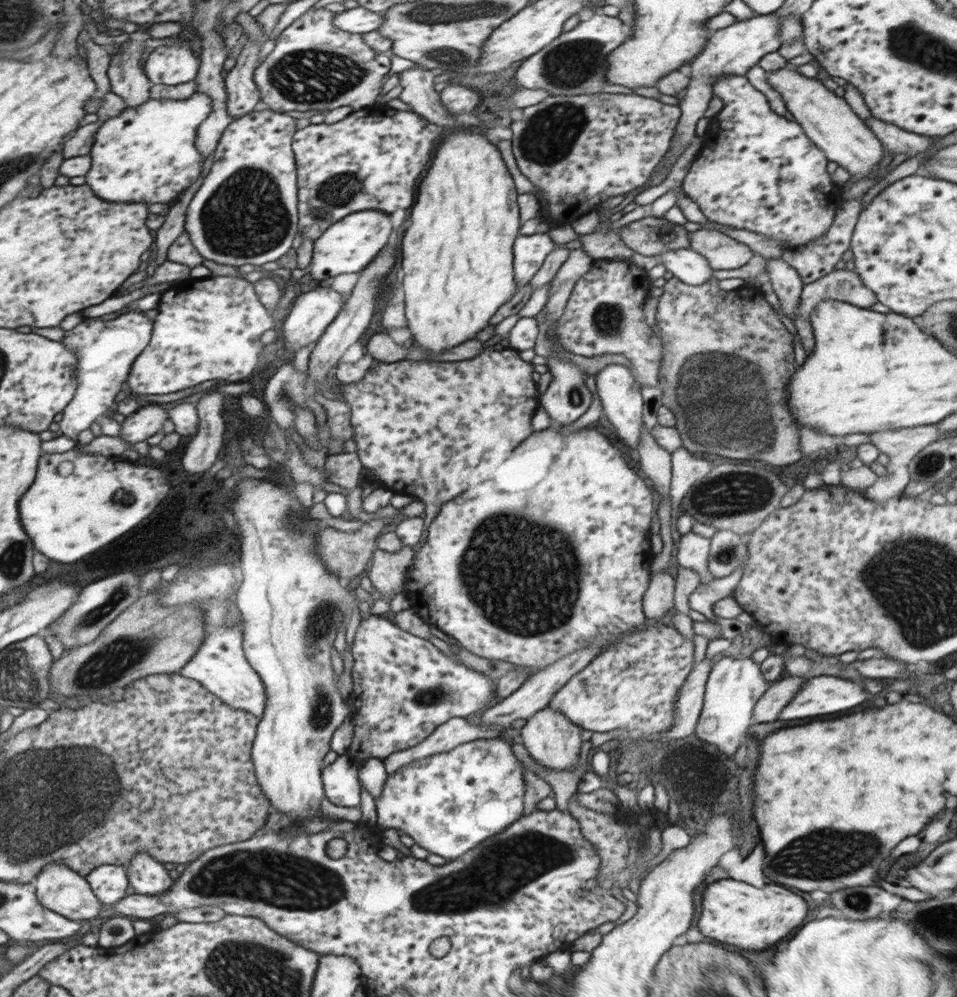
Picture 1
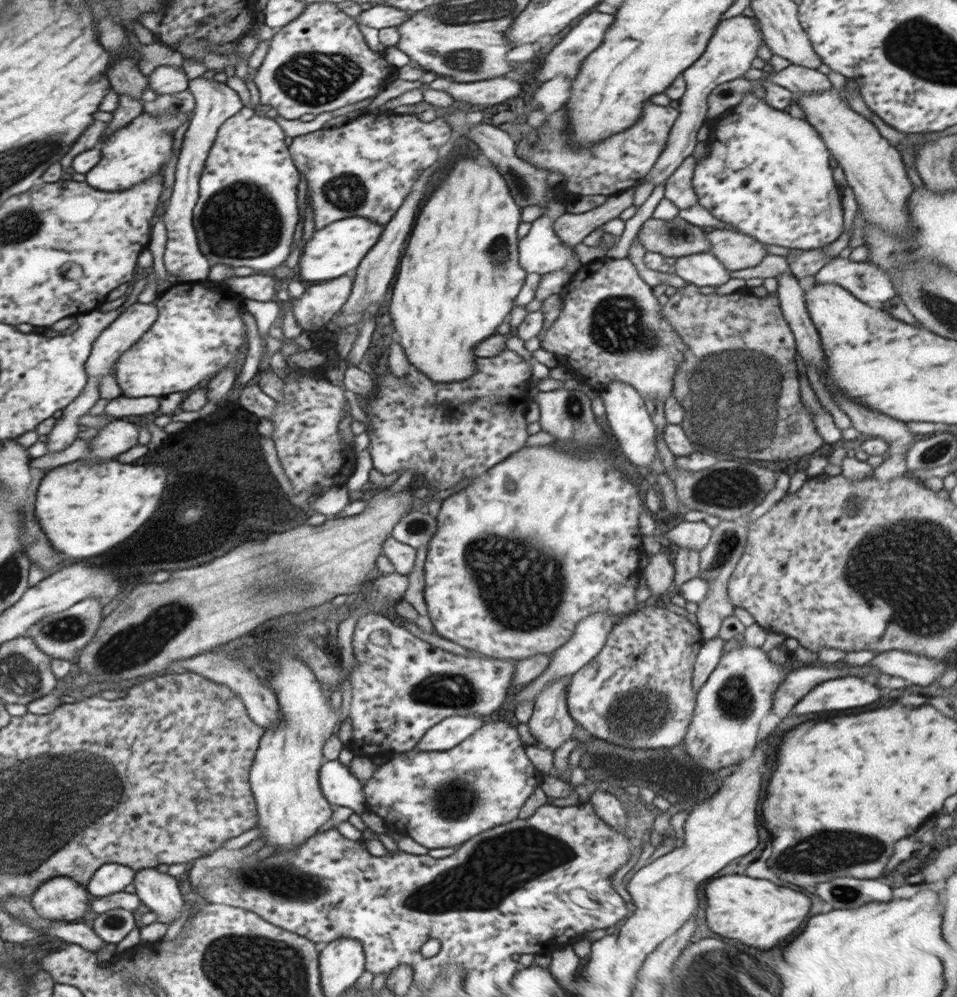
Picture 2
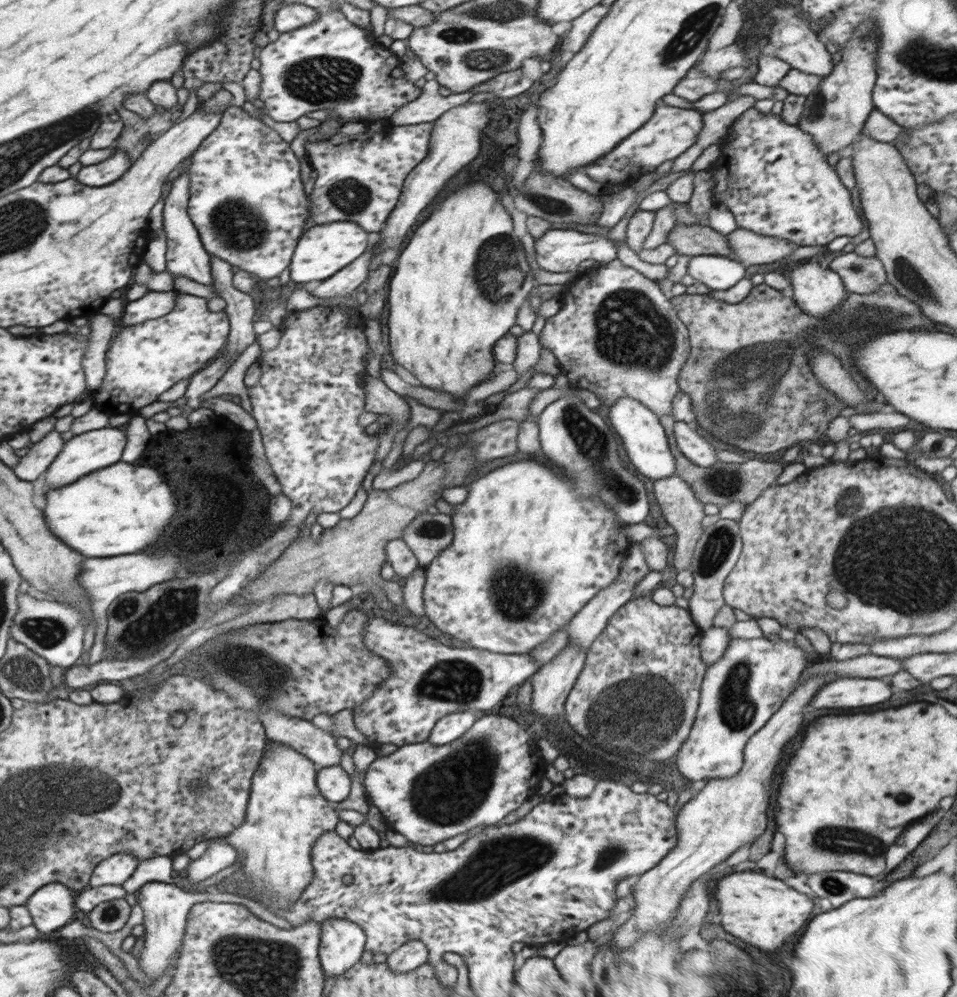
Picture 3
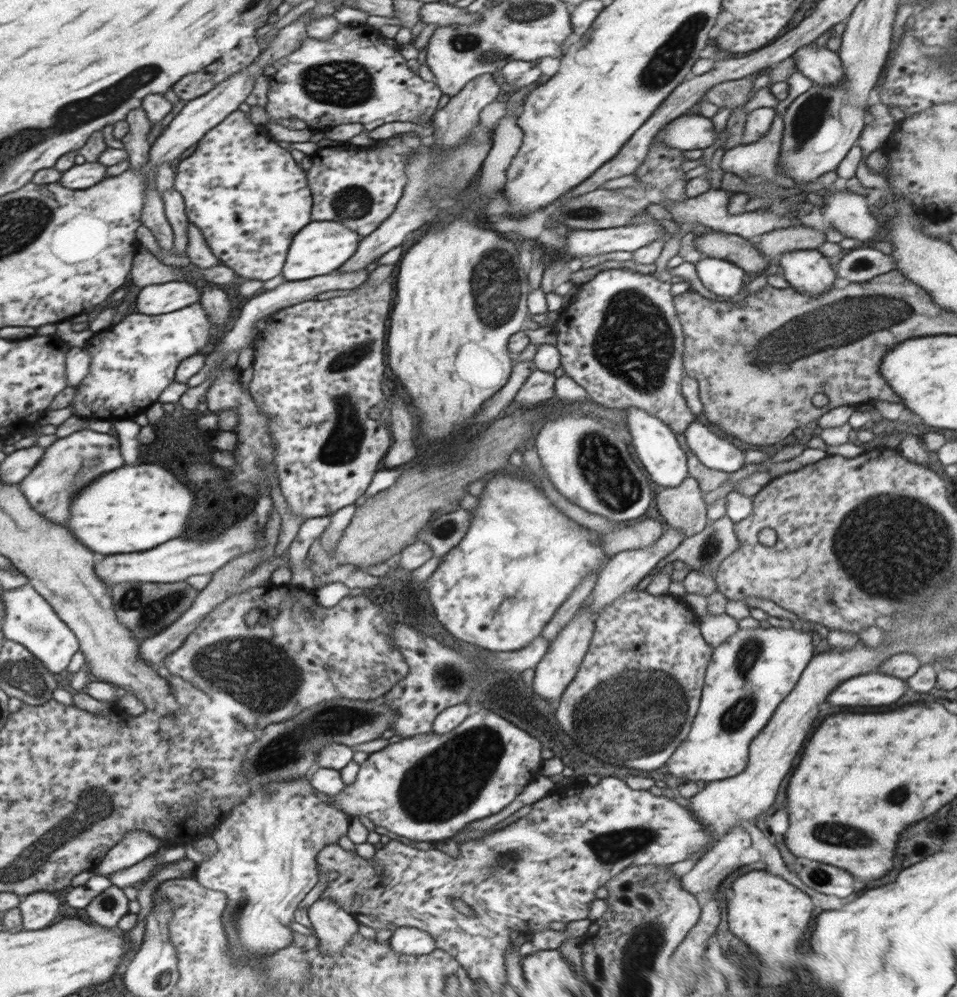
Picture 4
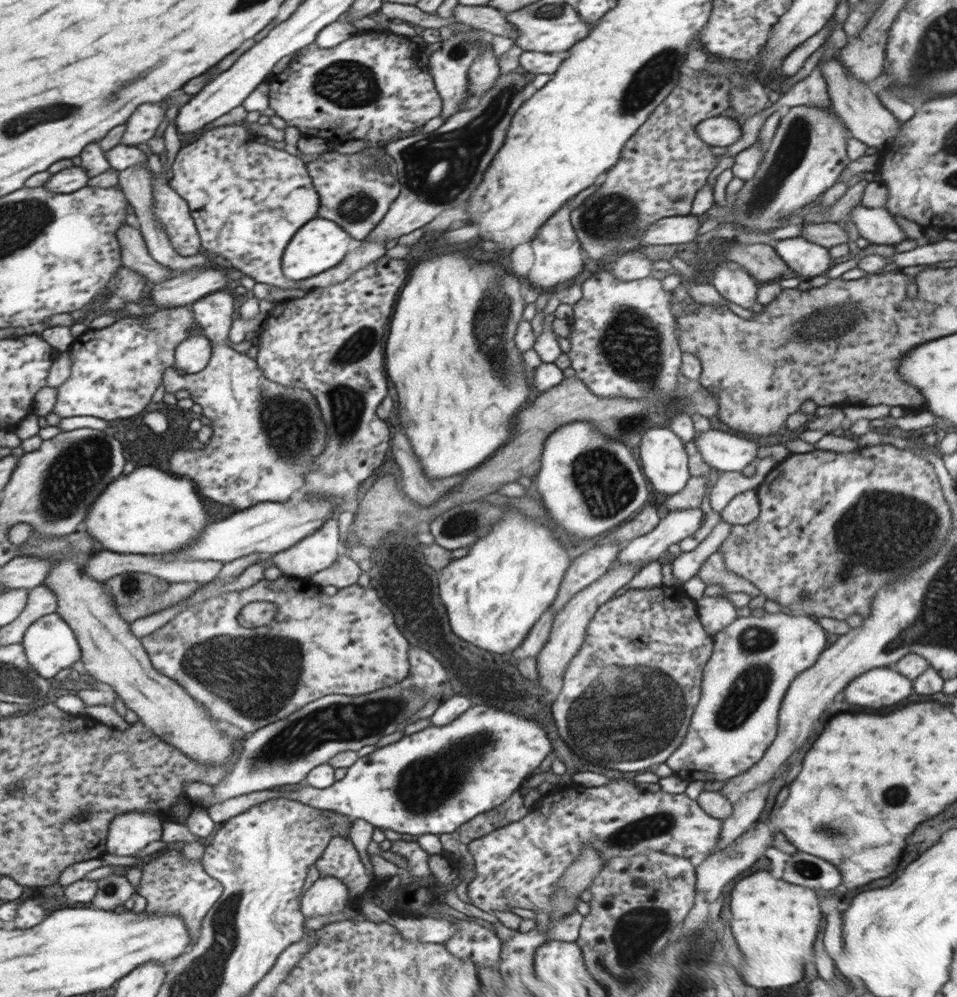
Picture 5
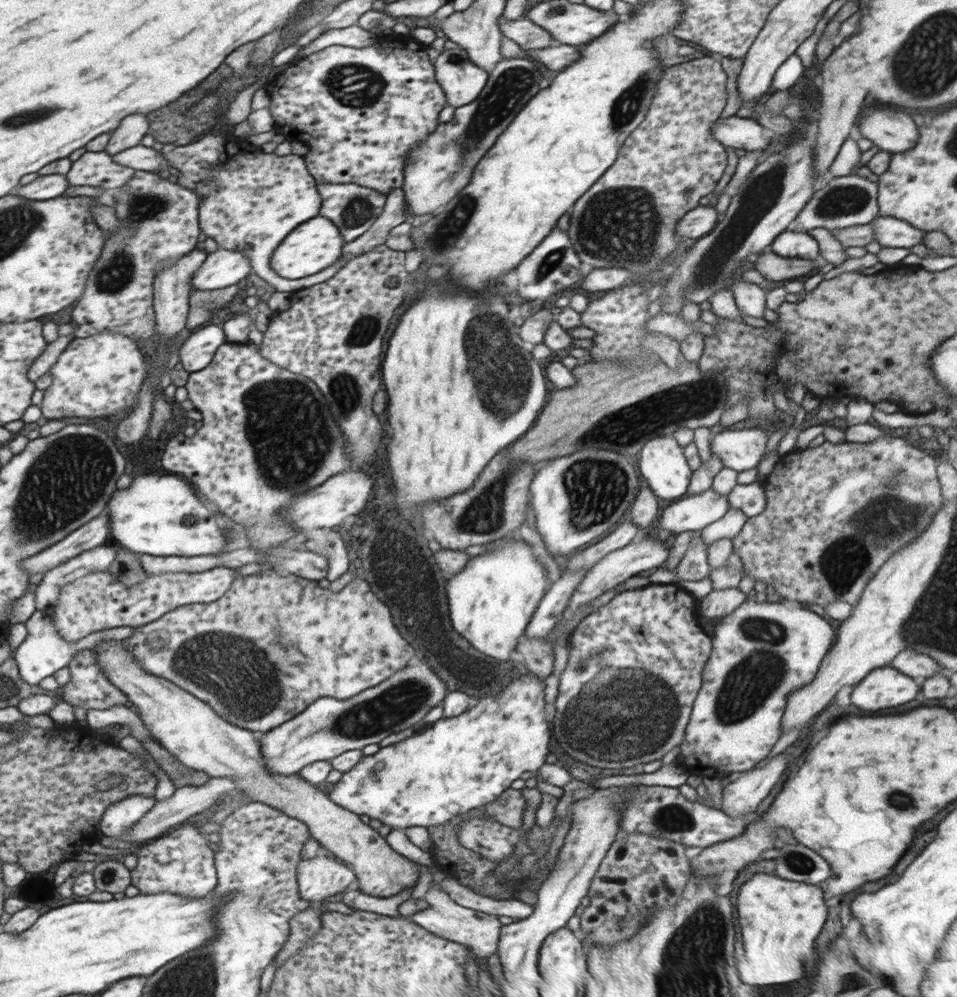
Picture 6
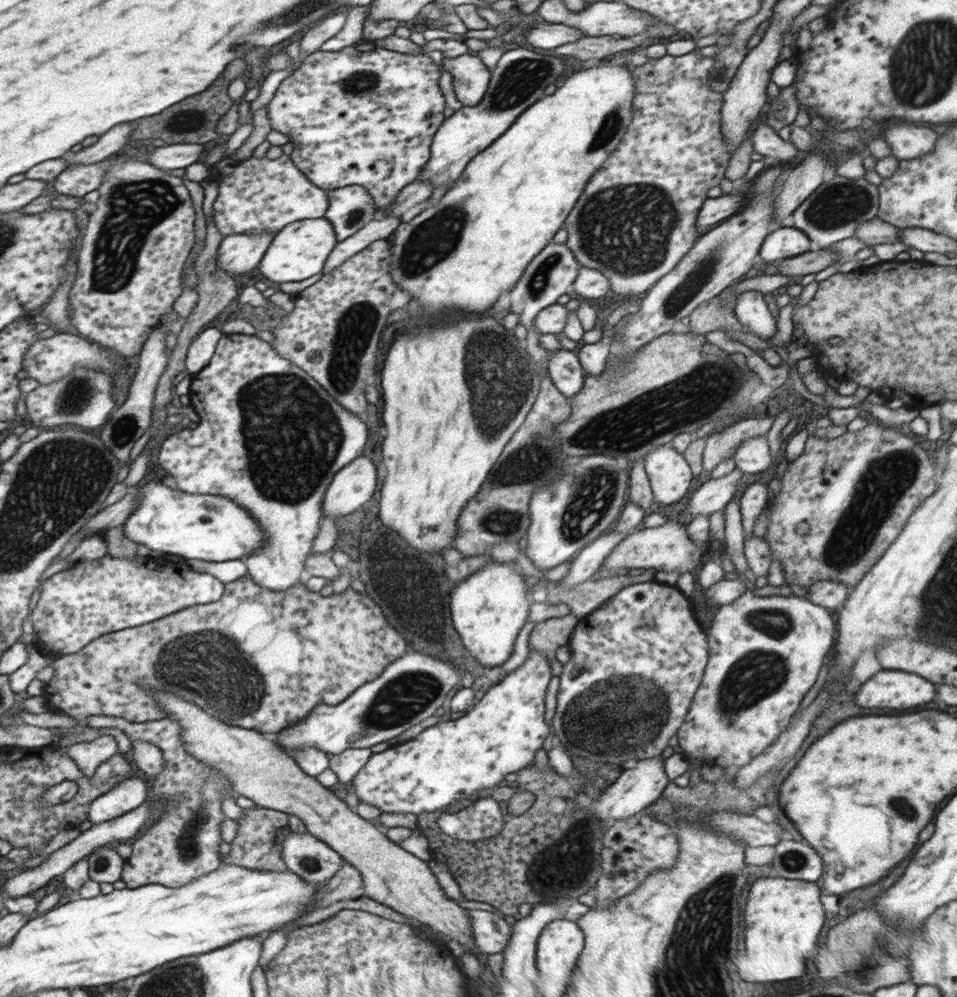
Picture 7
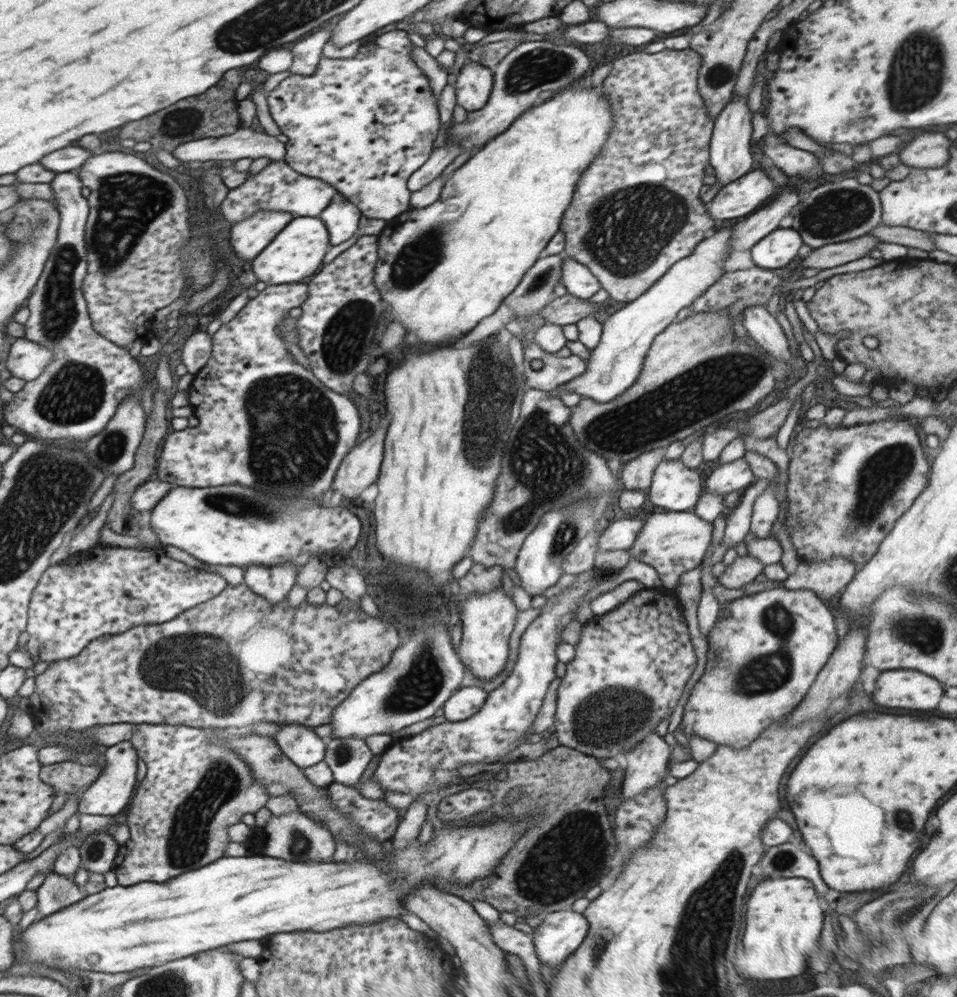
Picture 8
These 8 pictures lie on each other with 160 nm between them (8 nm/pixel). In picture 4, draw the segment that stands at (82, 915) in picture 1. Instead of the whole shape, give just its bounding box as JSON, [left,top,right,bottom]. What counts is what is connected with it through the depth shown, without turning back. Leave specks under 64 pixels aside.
[17,891,60,930]

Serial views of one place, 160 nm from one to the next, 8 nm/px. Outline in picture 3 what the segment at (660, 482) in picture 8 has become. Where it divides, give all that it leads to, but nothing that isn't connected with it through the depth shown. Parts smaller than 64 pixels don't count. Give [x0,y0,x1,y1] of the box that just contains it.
[608,397,677,480]

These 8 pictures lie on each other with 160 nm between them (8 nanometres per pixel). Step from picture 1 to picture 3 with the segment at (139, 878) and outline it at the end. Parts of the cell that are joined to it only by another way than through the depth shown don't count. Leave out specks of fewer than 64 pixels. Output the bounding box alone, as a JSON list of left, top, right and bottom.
[137,882,293,980]

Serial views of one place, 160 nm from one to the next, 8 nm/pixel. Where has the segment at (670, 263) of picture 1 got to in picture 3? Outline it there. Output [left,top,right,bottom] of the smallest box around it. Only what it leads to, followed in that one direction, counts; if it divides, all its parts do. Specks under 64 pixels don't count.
[687,255,746,290]

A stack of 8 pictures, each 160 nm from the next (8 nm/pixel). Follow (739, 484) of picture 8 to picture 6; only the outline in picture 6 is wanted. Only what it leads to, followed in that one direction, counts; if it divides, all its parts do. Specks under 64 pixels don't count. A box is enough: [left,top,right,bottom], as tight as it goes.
[650,490,728,537]

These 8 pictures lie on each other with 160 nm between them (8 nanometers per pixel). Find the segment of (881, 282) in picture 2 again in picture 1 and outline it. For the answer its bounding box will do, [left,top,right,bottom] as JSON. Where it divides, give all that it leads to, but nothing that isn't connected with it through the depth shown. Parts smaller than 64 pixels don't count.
[790,269,877,356]

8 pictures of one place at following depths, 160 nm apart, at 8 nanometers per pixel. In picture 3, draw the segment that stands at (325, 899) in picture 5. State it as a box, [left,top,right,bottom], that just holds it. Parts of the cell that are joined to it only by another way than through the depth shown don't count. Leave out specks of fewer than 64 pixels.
[319,919,366,975]

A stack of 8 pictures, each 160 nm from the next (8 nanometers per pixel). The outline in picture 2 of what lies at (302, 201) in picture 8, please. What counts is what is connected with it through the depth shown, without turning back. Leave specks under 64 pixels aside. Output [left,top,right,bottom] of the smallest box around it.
[193,106,302,270]

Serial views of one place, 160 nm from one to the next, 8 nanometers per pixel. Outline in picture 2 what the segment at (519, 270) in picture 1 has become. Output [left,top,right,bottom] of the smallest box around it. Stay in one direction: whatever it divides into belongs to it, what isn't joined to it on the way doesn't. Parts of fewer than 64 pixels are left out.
[519,200,582,275]

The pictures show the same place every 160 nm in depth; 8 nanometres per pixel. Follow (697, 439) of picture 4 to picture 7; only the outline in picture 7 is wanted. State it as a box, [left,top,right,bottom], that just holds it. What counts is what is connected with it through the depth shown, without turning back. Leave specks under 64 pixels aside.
[733,436,773,474]

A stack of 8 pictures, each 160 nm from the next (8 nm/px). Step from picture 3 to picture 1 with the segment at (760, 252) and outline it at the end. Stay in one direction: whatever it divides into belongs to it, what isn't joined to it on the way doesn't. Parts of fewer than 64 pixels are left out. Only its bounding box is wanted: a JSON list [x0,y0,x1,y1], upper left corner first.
[689,228,754,270]

